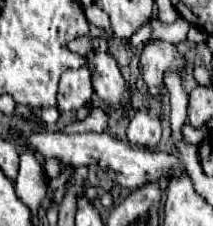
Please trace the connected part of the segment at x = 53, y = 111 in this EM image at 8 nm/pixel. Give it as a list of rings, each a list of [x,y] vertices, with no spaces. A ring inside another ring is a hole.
[[[49,107],[49,109],[33,109],[33,117],[37,117],[39,121],[43,121],[43,123],[47,123],[47,125],[51,125],[51,123],[55,123],[57,119],[59,119],[59,109],[57,107]]]

